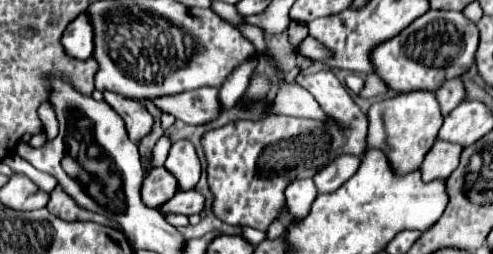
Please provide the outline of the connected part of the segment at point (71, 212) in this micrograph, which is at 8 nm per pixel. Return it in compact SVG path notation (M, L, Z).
M56 186L52 192L50 192L50 202L48 202L48 210L54 212L54 216L62 218L62 220L92 220L92 222L98 222L98 224L106 224L106 226L114 226L118 228L118 224L112 224L106 216L100 216L100 214L92 214L84 208L80 208L68 194L62 192L60 186Z

